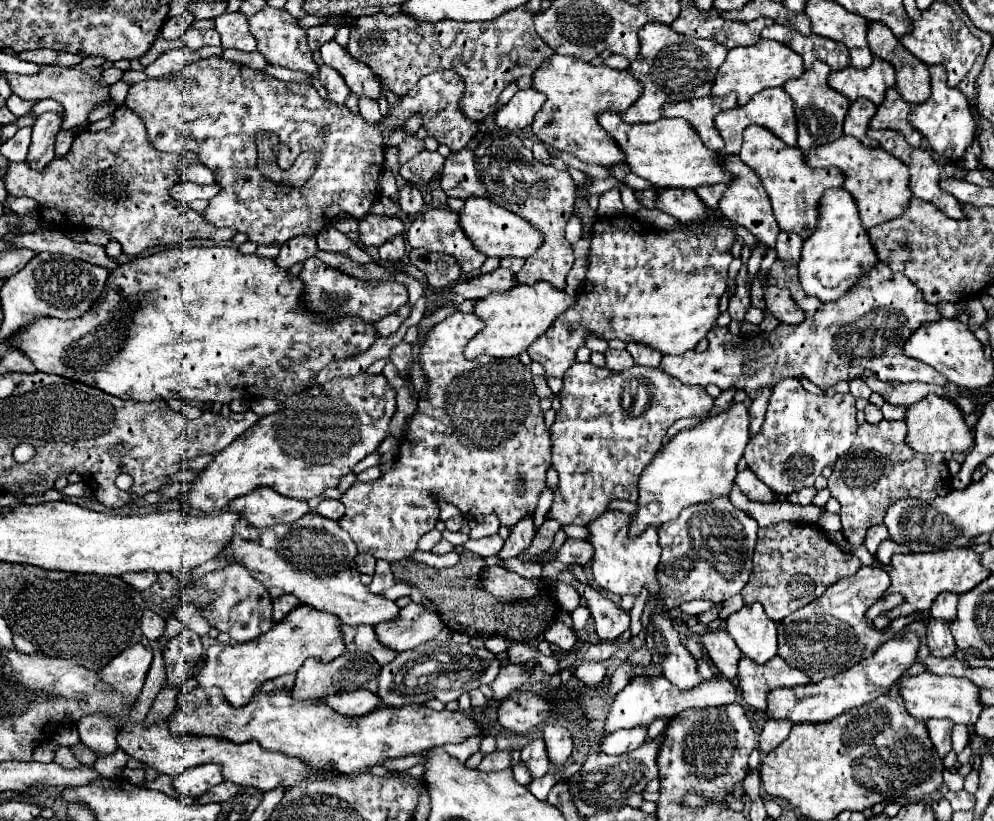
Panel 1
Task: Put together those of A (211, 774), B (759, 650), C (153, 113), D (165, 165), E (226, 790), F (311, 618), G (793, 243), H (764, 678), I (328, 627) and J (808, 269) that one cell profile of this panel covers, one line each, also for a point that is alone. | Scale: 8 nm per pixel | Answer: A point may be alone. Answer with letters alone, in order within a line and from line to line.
A
B
C
D
E
F I
G
H
J

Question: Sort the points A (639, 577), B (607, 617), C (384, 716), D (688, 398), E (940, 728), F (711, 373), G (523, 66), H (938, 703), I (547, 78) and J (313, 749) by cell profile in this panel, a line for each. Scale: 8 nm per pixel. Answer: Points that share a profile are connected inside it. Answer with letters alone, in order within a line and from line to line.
A
B
C J
D
E
F
G
H
I

